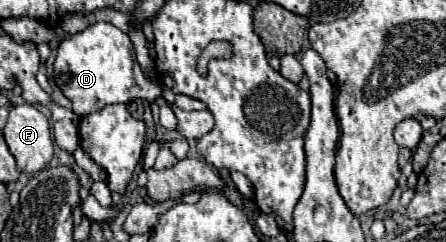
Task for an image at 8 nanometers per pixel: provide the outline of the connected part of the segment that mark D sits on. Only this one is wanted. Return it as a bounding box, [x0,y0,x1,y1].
[54,22,162,116]

